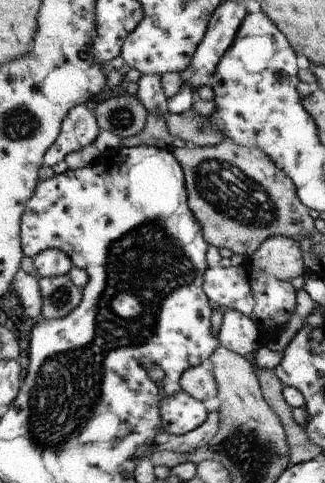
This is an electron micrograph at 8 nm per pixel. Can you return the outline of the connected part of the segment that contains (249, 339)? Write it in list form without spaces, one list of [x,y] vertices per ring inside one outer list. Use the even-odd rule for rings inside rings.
[[[237,310],[224,313],[218,335],[221,346],[242,356],[255,355],[263,343],[256,322]]]

